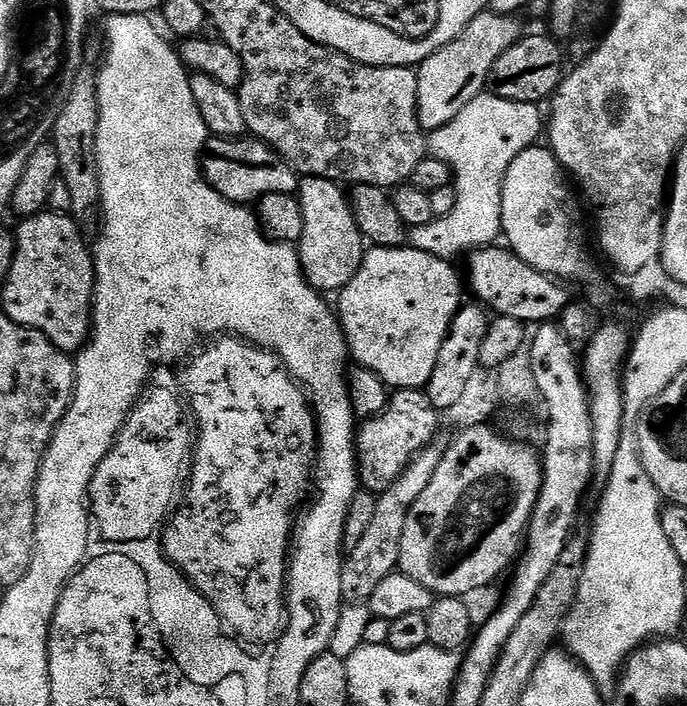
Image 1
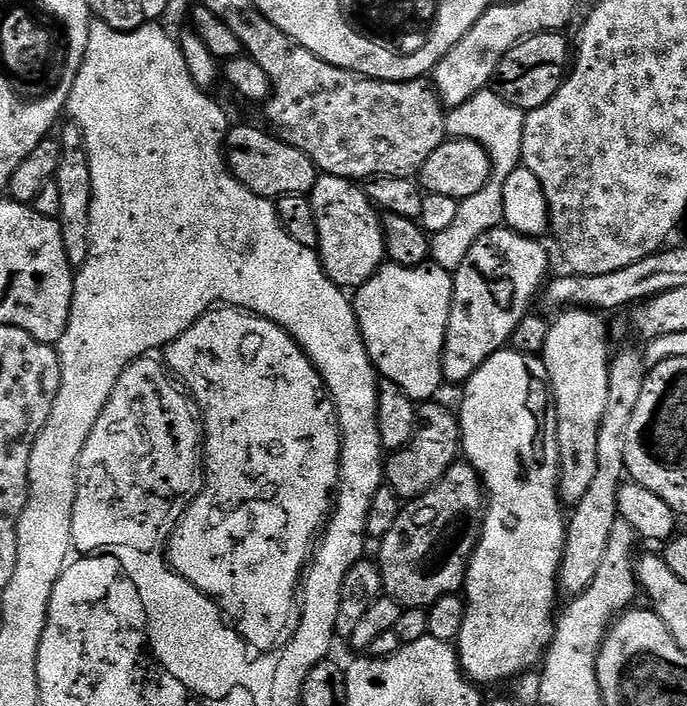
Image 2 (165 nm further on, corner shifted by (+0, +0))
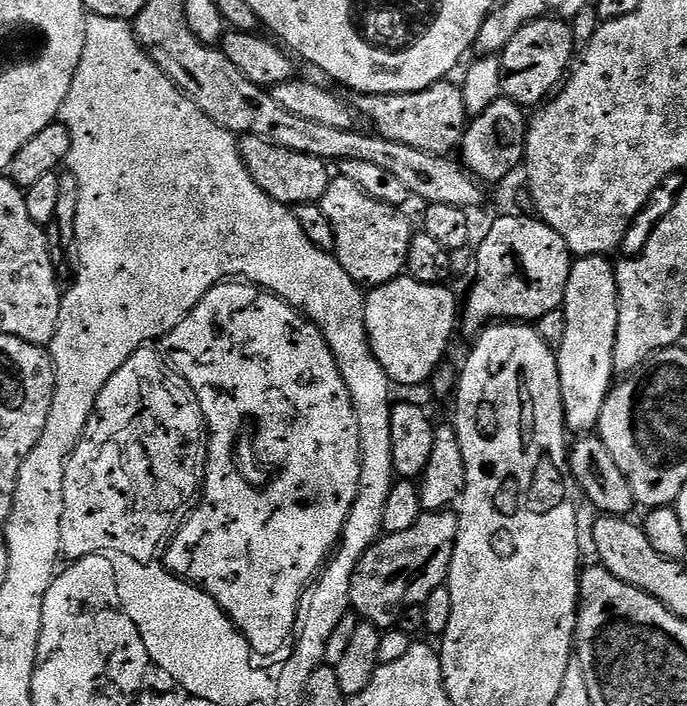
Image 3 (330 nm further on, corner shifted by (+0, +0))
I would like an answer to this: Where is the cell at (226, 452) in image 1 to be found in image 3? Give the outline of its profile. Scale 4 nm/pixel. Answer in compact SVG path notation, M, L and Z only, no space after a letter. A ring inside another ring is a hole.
M247 282L215 284L202 298L202 302L198 302L198 306L194 306L194 310L190 310L190 314L186 314L186 318L182 318L182 322L178 322L178 326L174 326L174 330L165 334L162 341L162 352L170 361L171 367L179 372L182 379L194 390L204 411L204 423L208 430L208 461L205 464L202 495L187 520L176 529L175 535L167 547L169 553L166 557L166 566L170 566L178 574L182 574L184 581L196 585L197 588L203 588L207 596L214 598L216 605L228 615L228 619L231 620L234 627L246 639L256 644L256 648L259 648L260 652L269 652L270 654L289 648L296 644L298 631L296 615L300 609L300 602L304 598L306 589L313 583L314 577L331 557L336 545L340 542L340 537L344 535L346 518L350 514L350 510L354 506L354 498L358 494L360 485L360 417L357 416L352 405L350 390L338 386L340 371L336 365L336 359L326 338L316 329L316 325L307 320L297 308L291 308L285 300L278 298L273 292L265 292L264 289ZM247 420L252 420L253 426L256 427L254 447L257 457L273 456L277 466L280 467L280 473L273 478L269 488L257 487L240 472L238 441L241 439L241 437L239 438L240 431L243 430Z

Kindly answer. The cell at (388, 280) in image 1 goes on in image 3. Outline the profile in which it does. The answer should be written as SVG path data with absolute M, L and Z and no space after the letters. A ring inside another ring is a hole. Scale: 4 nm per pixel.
M402 274L397 280L386 282L382 286L371 289L364 302L364 317L368 341L374 350L374 358L382 366L393 385L405 384L412 388L415 384L424 384L433 379L437 368L445 363L444 355L448 352L448 343L452 340L452 331L458 328L457 295L451 287L441 284L423 284L413 276Z

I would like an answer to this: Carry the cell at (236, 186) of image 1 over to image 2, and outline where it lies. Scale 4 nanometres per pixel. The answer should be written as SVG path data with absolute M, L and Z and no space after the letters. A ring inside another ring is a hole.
M240 124L237 128L236 125L229 127L228 136L224 139L224 159L228 161L228 169L233 178L242 182L242 186L246 186L254 194L273 202L290 194L308 196L318 175L314 162L310 162L310 158L302 154L302 150L280 139L279 135L268 132L251 128L248 124Z

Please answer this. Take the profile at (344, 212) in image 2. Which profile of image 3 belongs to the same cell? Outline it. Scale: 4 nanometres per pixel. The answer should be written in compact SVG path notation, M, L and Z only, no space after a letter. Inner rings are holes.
M339 174L329 179L326 194L320 199L319 206L322 214L330 218L330 226L334 226L336 261L361 289L371 290L397 280L407 269L410 242L414 235L407 211L370 198L358 190L350 178Z

